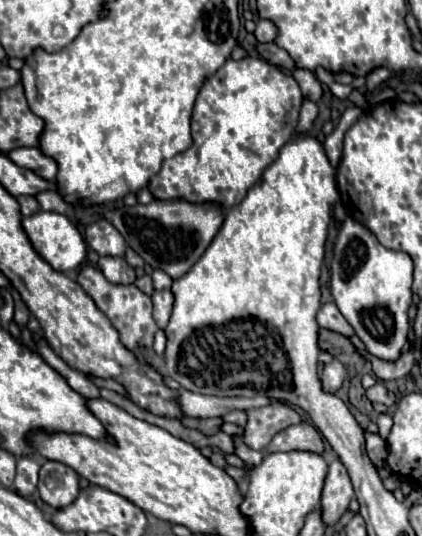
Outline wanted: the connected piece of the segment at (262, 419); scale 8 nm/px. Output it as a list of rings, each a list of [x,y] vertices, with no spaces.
[[[273,401],[267,407],[253,409],[247,413],[249,421],[245,425],[243,441],[251,449],[265,449],[275,433],[283,431],[289,425],[289,415],[297,415],[291,407]]]

